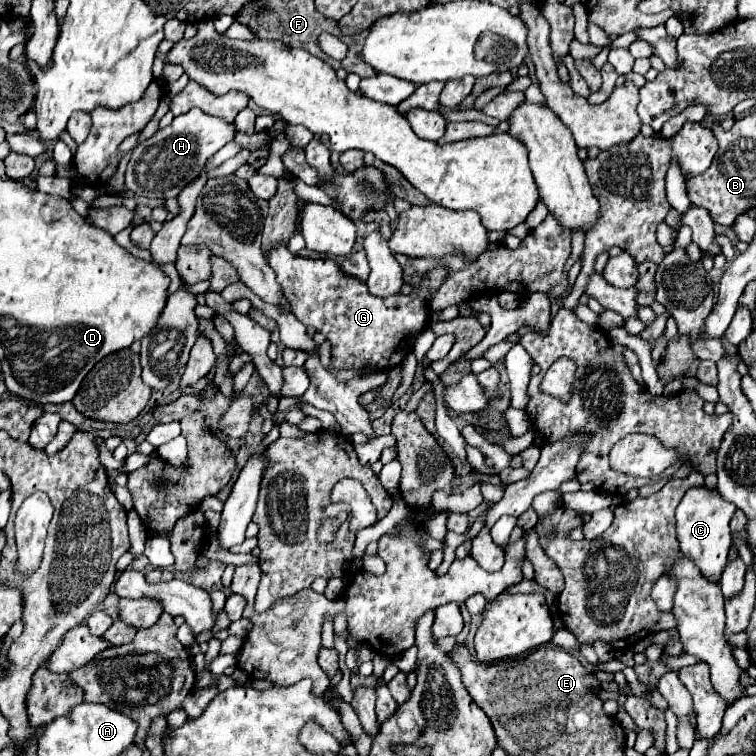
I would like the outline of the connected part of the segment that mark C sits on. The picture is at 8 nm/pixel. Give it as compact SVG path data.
M693 487L687 491L677 507L677 541L681 551L699 567L701 575L711 583L719 583L721 573L727 565L727 555L731 547L729 521L737 511L733 503L727 503L719 491L709 491L707 487Z

